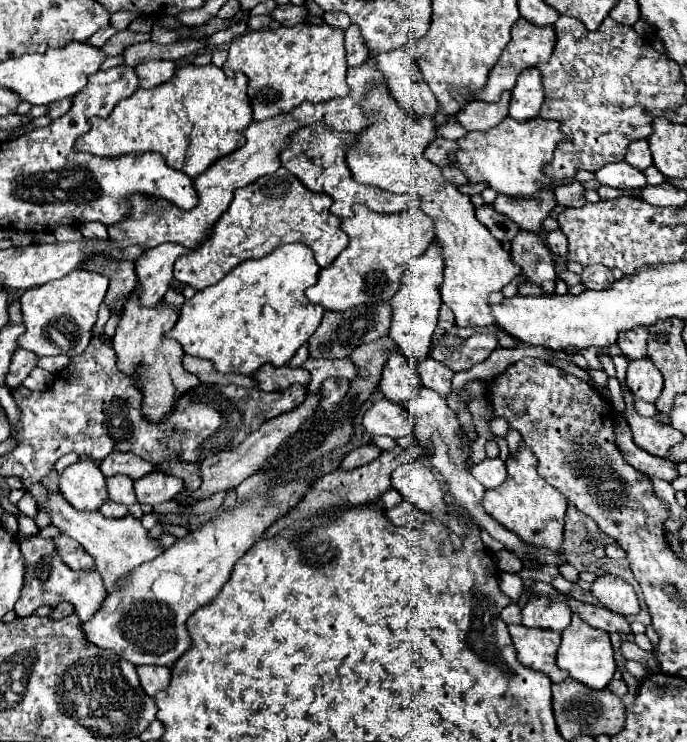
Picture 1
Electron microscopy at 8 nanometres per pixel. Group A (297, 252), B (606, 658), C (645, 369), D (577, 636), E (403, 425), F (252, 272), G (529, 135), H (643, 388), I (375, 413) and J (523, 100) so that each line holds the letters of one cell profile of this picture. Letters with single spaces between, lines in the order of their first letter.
A F
B D
C H
E I
G
J

